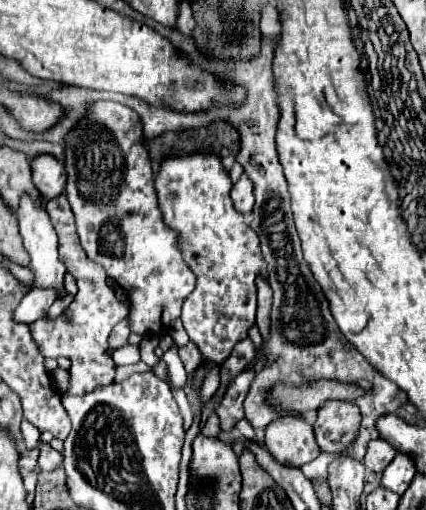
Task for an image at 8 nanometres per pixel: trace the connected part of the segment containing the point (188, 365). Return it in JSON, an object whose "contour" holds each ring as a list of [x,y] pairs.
{"contour":[[[192,341],[180,347],[178,352],[188,374],[193,373],[201,365],[202,355]]]}

